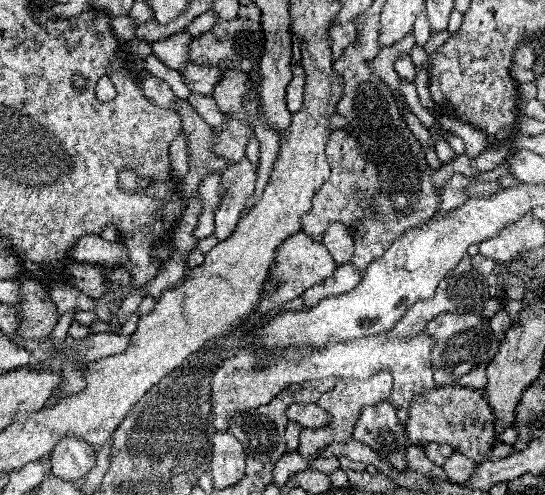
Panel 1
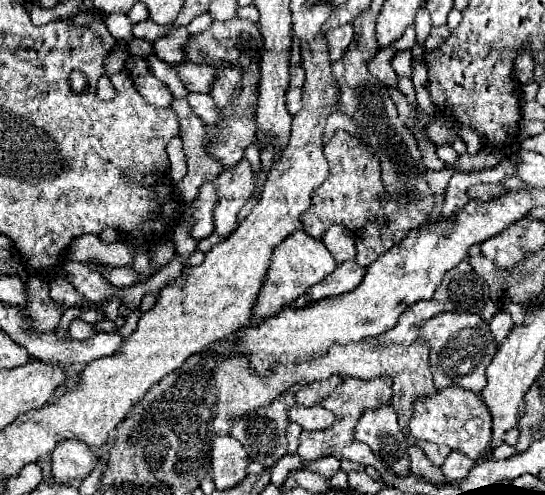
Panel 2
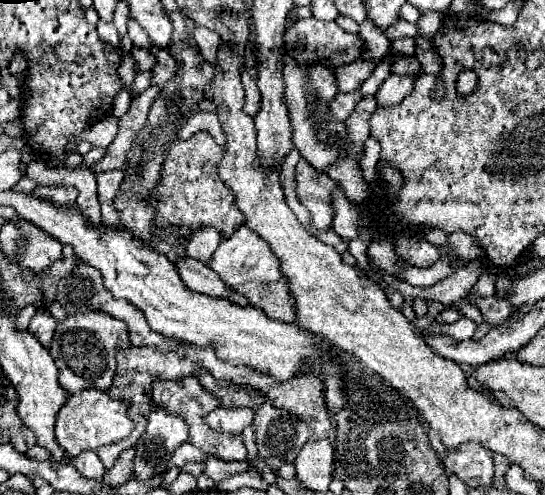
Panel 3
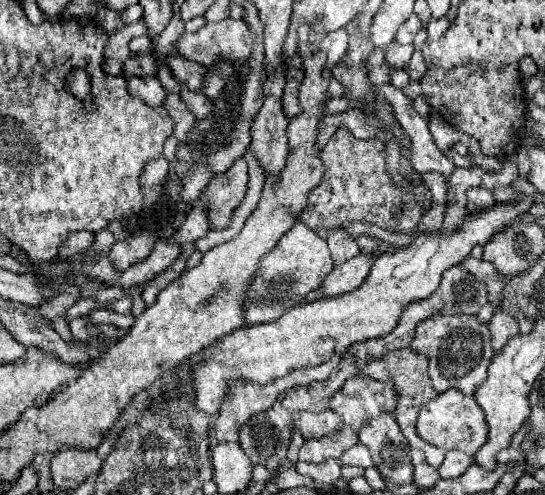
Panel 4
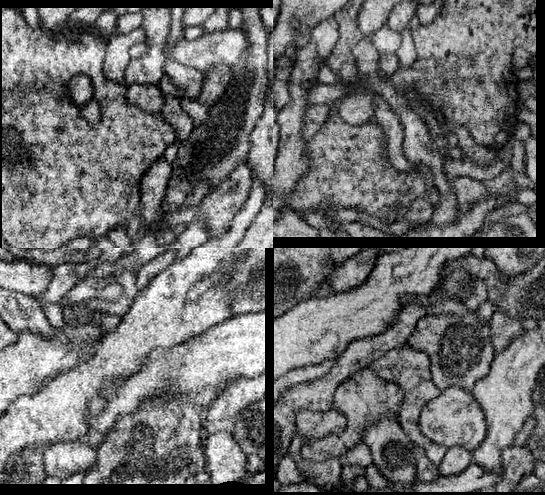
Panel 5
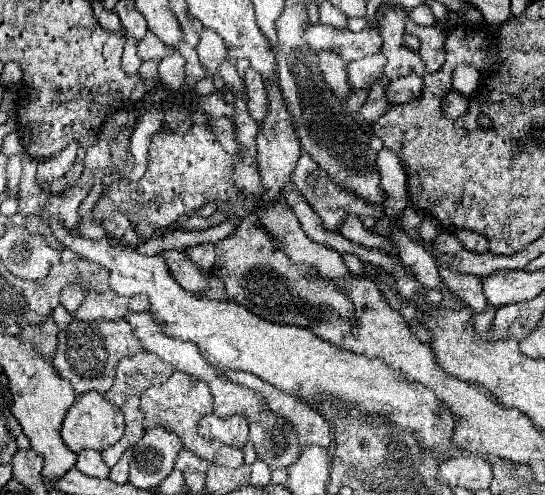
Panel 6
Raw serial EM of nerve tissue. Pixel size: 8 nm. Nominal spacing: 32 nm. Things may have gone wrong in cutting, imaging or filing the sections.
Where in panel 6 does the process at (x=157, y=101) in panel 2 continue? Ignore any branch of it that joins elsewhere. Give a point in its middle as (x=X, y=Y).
(x=406, y=89)

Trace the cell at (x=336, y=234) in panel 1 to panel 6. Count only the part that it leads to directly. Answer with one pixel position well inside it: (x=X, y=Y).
(x=203, y=254)

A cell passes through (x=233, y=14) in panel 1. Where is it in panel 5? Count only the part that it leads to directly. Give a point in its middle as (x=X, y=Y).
(x=220, y=21)

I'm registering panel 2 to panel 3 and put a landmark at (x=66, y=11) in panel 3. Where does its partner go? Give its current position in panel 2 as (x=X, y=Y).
(x=478, y=11)

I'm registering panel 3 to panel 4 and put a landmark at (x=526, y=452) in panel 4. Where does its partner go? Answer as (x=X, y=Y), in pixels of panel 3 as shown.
(x=18, y=452)

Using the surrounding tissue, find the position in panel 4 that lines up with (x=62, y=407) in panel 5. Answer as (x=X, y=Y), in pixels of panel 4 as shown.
(x=70, y=418)

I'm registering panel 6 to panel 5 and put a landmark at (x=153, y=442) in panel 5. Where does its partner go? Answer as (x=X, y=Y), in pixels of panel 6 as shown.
(x=383, y=453)

